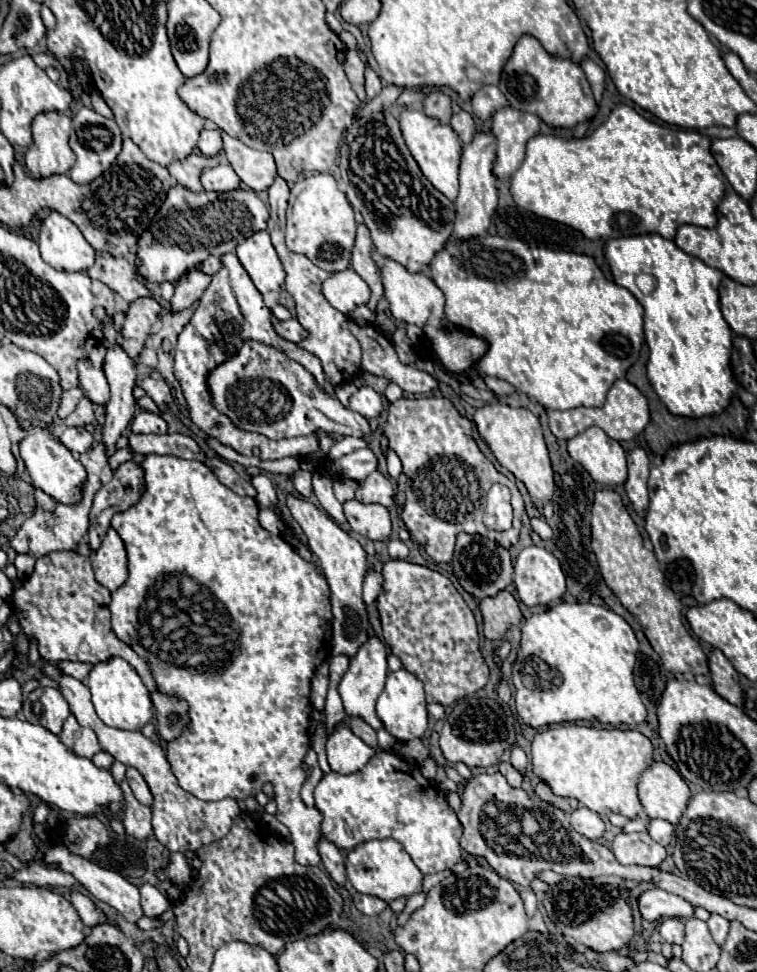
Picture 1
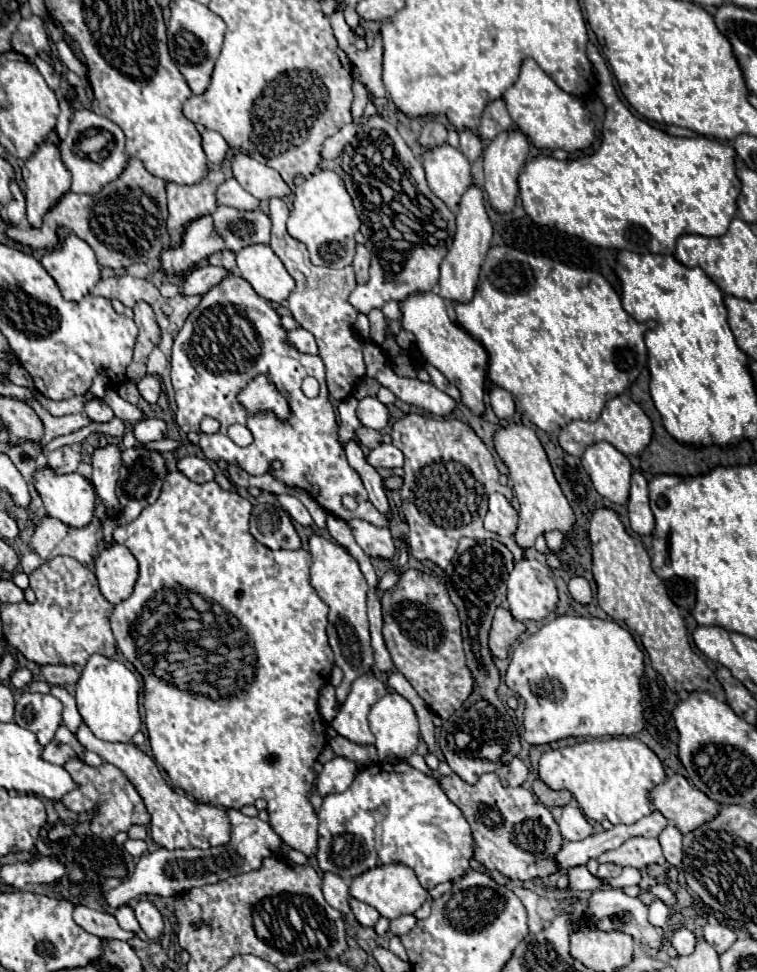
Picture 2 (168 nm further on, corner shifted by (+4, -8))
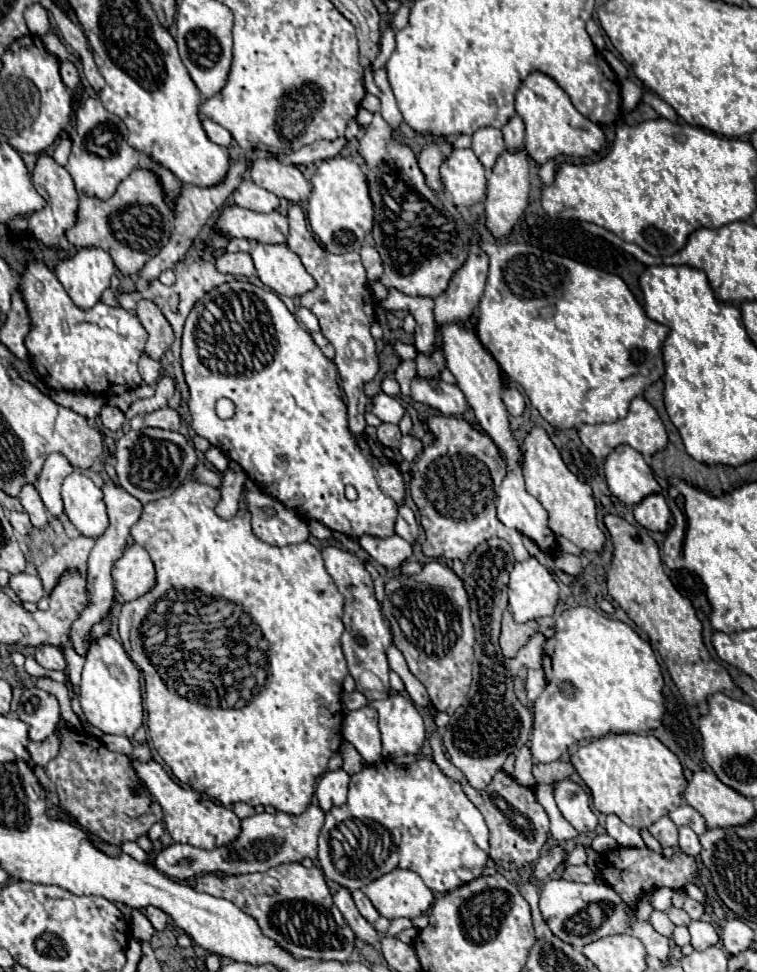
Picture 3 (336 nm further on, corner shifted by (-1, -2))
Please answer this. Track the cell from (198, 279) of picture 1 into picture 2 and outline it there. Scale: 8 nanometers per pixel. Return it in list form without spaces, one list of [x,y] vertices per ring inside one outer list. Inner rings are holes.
[[[201,265],[195,267],[185,283],[183,283],[183,293],[185,295],[197,295],[197,293],[207,293],[209,289],[213,289],[215,285],[219,285],[225,277],[229,275],[227,269],[223,267],[215,267],[215,265]]]

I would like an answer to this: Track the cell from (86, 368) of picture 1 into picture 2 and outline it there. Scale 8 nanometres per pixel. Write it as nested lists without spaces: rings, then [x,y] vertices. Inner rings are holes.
[[[91,399],[91,401],[87,401],[87,403],[85,403],[85,411],[87,411],[89,419],[95,421],[95,423],[107,423],[107,421],[111,421],[111,419],[115,417],[113,411],[111,411],[109,407],[105,407],[105,403],[103,403],[101,399]]]

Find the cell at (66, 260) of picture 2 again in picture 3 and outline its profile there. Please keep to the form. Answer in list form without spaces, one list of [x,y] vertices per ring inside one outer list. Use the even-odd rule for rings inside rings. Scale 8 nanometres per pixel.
[[[100,247],[76,249],[72,257],[58,261],[54,269],[70,299],[82,309],[94,307],[100,301],[102,291],[110,287],[114,271],[110,255]]]

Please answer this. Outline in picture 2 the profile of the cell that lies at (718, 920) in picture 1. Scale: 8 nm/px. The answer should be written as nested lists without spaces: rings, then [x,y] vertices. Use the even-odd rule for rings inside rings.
[[[709,919],[709,923],[707,923],[705,929],[703,929],[703,935],[705,935],[705,941],[707,941],[717,953],[727,951],[727,949],[737,941],[737,933],[735,933],[733,929],[729,929],[727,925],[715,921],[715,919]]]

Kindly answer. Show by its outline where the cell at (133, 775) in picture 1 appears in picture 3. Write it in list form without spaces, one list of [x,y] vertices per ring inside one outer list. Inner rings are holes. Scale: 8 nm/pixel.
[[[58,723],[58,729],[62,731],[62,747],[60,747],[58,757],[54,757],[50,761],[50,765],[46,765],[46,775],[56,785],[62,807],[68,809],[68,813],[72,813],[84,829],[88,829],[90,833],[102,837],[104,841],[108,841],[112,845],[122,845],[124,841],[136,841],[138,835],[146,835],[154,823],[162,821],[160,805],[152,803],[146,785],[138,779],[138,775],[130,767],[130,761],[126,755],[108,751],[100,739],[86,735],[86,733],[66,729],[64,723]]]

